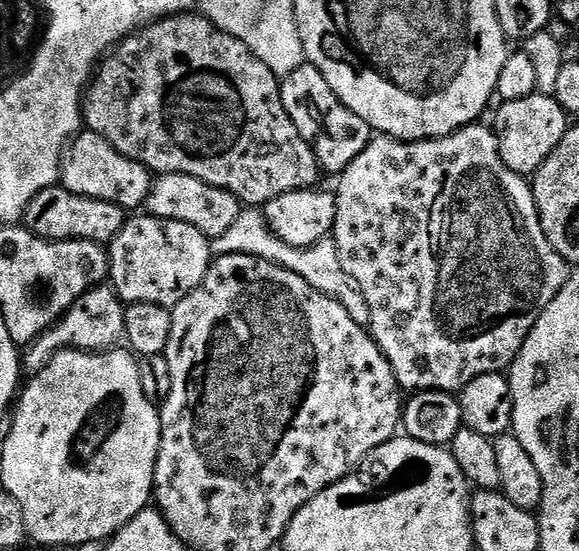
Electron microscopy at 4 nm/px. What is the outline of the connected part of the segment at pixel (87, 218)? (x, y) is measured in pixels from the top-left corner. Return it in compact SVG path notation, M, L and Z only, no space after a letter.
M53 186L34 194L22 217L23 227L44 240L89 240L101 246L112 241L125 222L125 209L114 202L79 196L62 186Z

